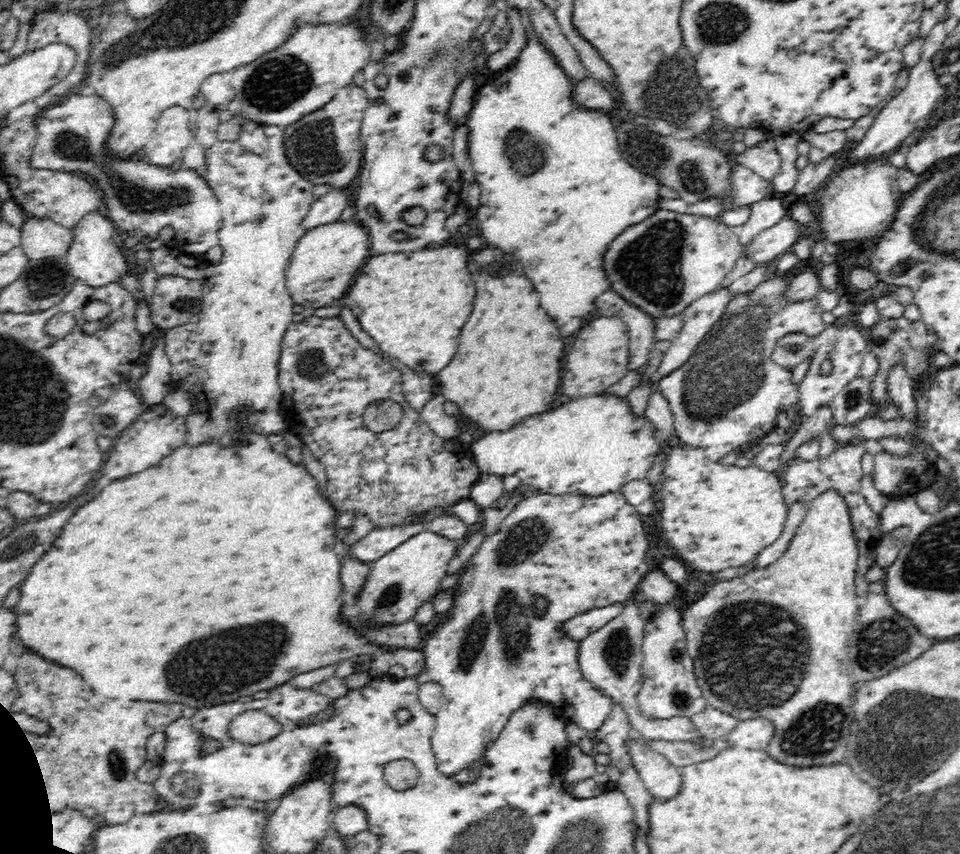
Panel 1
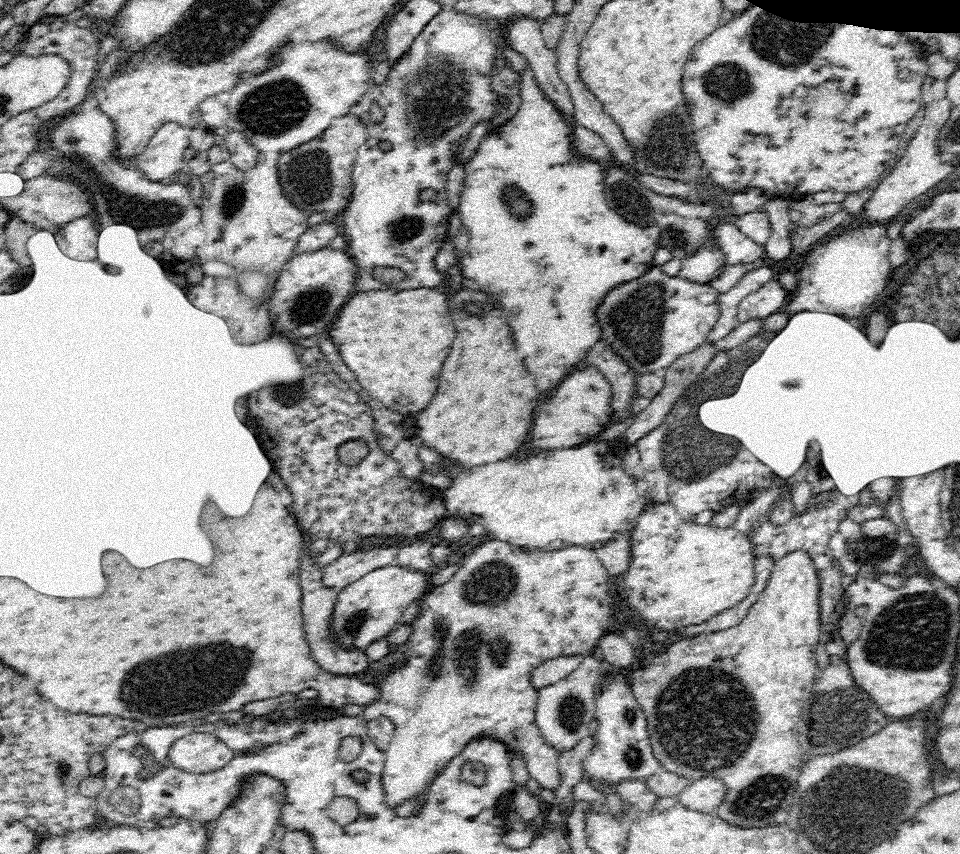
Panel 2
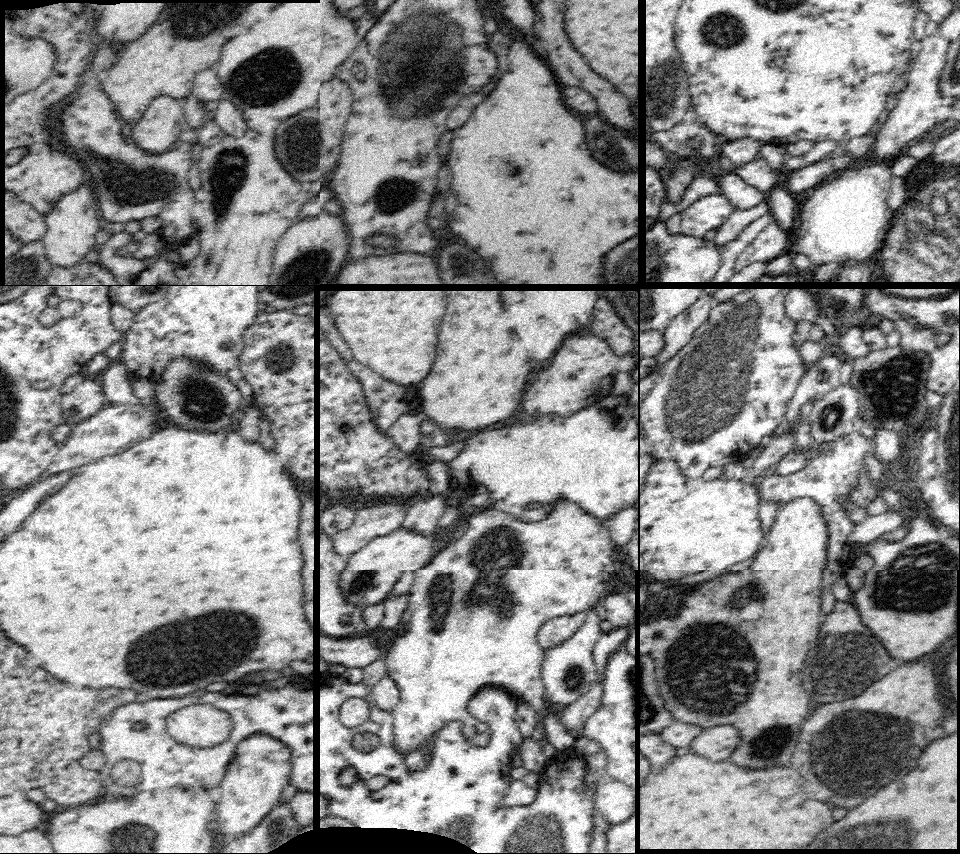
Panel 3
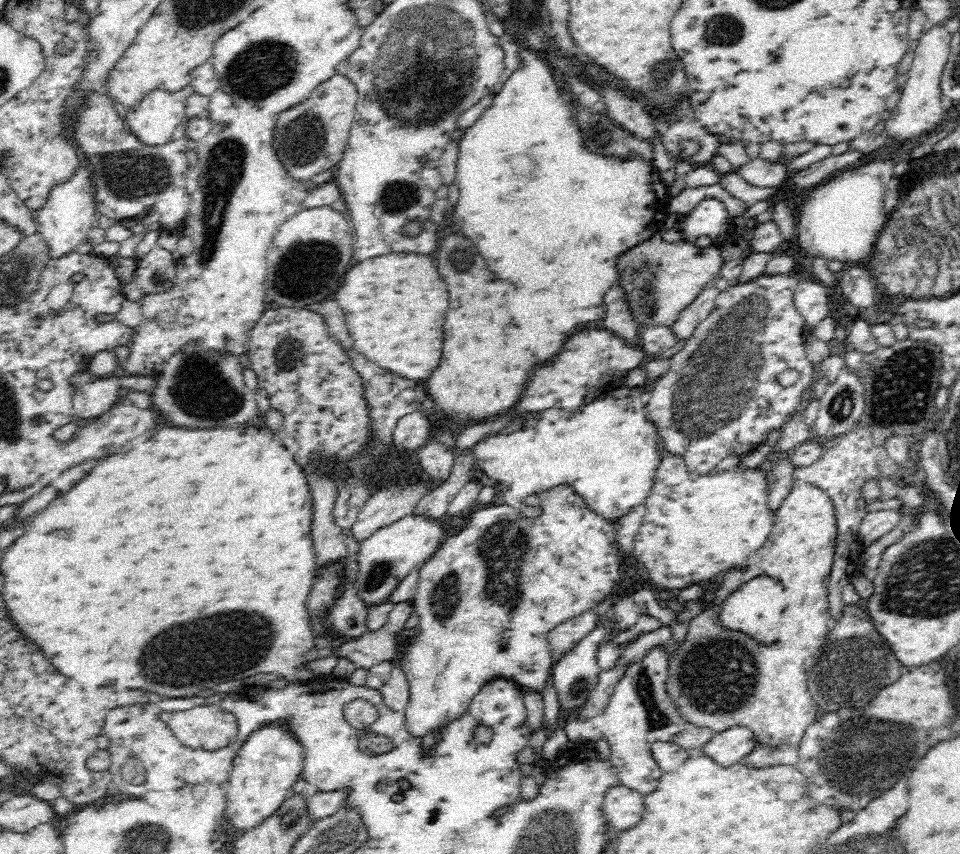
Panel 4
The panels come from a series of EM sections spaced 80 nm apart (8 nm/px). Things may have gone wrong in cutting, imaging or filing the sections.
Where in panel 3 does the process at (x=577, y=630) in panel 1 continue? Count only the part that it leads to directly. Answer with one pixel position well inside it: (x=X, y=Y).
(x=558, y=630)

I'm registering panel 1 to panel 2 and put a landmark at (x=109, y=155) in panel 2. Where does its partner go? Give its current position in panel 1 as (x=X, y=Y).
(x=117, y=139)

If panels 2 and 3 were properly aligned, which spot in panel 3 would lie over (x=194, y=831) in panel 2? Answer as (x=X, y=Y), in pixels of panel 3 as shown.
(x=198, y=802)

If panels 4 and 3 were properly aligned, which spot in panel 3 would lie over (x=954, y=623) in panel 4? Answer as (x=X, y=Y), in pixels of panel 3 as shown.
(x=950, y=618)

